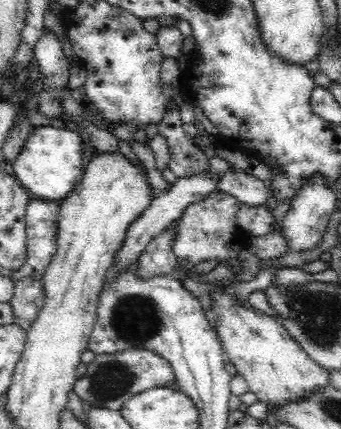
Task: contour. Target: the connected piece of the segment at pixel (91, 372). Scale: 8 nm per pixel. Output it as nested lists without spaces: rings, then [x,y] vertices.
[[[125,350],[124,353],[116,353],[115,356],[112,354],[96,355],[87,365],[87,374],[83,378],[77,379],[73,392],[77,394],[77,398],[81,400],[85,410],[121,411],[122,405],[135,394],[140,394],[153,387],[165,387],[171,382],[174,382],[174,376],[167,361],[159,358],[156,354],[150,353],[148,350]]]

